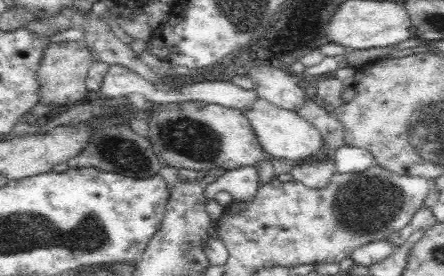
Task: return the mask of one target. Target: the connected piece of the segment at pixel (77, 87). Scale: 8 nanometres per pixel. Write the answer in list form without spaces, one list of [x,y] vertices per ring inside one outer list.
[[[83,39],[47,45],[41,58],[41,64],[37,68],[37,83],[39,83],[39,92],[37,92],[39,102],[37,104],[50,104],[55,107],[77,104],[82,101],[88,93],[86,78],[91,62],[93,62],[91,52],[86,48]]]

